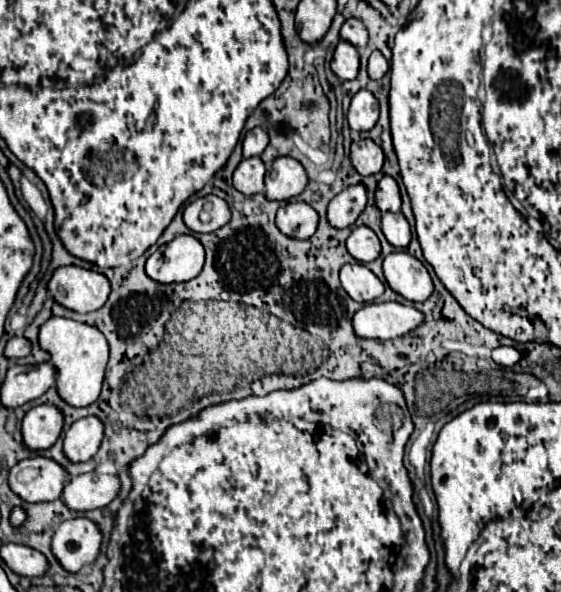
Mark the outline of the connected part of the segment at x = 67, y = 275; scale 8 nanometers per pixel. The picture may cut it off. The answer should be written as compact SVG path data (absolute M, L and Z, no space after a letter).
M80 266L56 268L48 294L60 306L74 312L94 312L104 306L110 294L110 282L104 274Z

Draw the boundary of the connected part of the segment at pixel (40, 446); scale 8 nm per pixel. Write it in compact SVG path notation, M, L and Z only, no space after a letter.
M40 404L22 420L22 442L26 450L48 450L62 432L62 414L52 404Z

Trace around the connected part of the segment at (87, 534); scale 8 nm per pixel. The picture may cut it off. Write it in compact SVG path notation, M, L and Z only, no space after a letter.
M66 520L52 536L52 554L66 572L76 574L82 570L82 566L92 564L96 560L100 540L102 534L100 530L96 530L96 524L92 520Z

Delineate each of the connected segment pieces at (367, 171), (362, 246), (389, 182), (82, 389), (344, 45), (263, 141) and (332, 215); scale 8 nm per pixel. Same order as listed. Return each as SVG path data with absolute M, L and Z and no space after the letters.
M362 138L358 142L352 142L350 160L352 160L352 166L358 170L358 174L372 176L372 174L378 174L382 170L384 152L370 138Z
M358 226L358 228L352 230L352 234L346 240L346 248L362 264L372 262L380 256L380 240L366 226Z
M382 176L382 180L378 182L376 206L380 212L400 212L402 198L400 198L400 190L398 190L398 184L394 178Z
M50 318L42 324L38 334L40 348L50 354L50 364L56 370L56 392L58 396L74 406L86 408L94 404L102 392L104 370L108 362L108 342L96 326L86 322L76 322L70 318Z
M340 42L336 46L336 52L334 52L334 58L332 58L330 66L332 66L332 72L340 80L354 80L358 76L358 66L360 66L356 48L348 42Z
M254 128L250 132L246 132L244 136L244 158L252 158L252 156L260 156L266 146L268 146L268 134L264 128Z
M362 184L348 186L328 204L328 222L334 228L346 228L356 222L366 206L366 188Z

